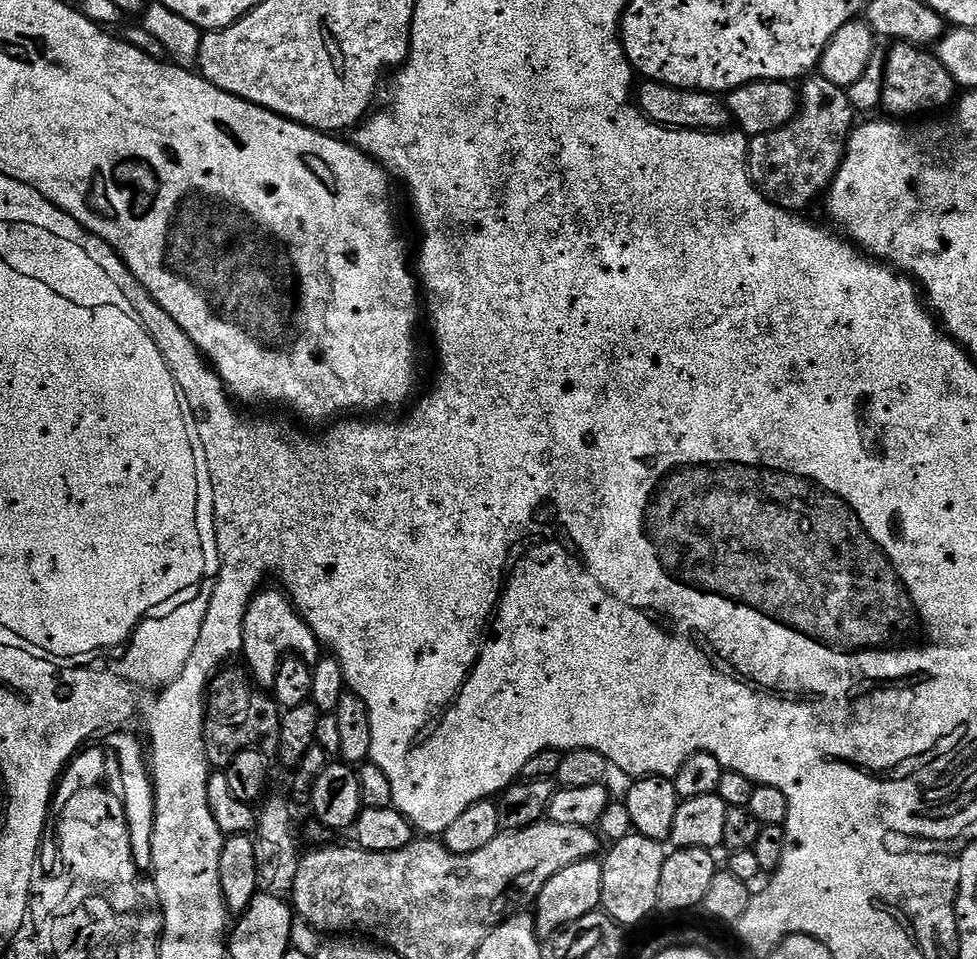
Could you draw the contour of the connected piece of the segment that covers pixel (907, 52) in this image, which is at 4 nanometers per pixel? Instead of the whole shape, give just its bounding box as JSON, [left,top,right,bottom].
[880,42,958,118]

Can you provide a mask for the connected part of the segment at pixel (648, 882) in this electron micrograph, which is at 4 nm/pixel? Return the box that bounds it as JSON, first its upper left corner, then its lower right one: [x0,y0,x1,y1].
[600,834,666,924]

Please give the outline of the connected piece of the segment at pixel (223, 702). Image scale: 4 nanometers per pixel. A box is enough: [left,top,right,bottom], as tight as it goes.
[204,667,281,770]

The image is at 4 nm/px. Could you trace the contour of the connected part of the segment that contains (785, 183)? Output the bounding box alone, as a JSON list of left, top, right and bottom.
[748,74,854,210]

